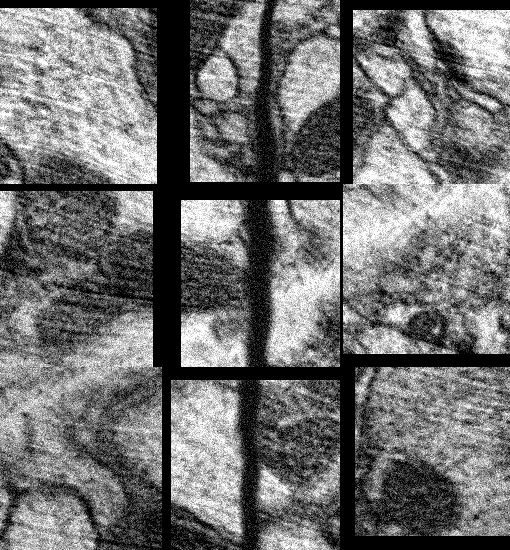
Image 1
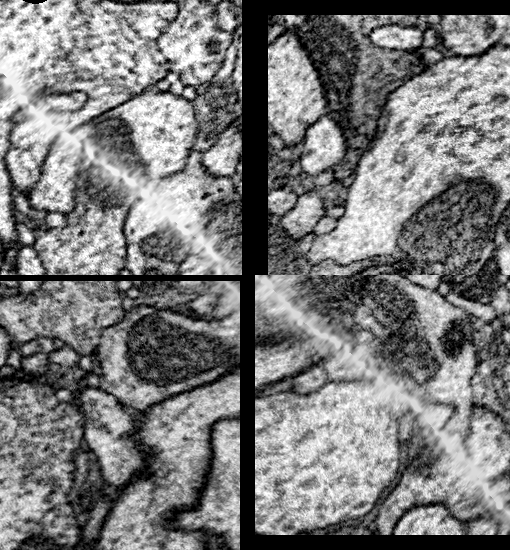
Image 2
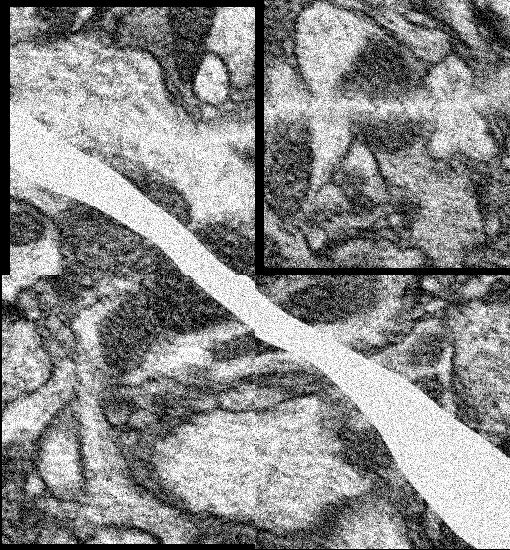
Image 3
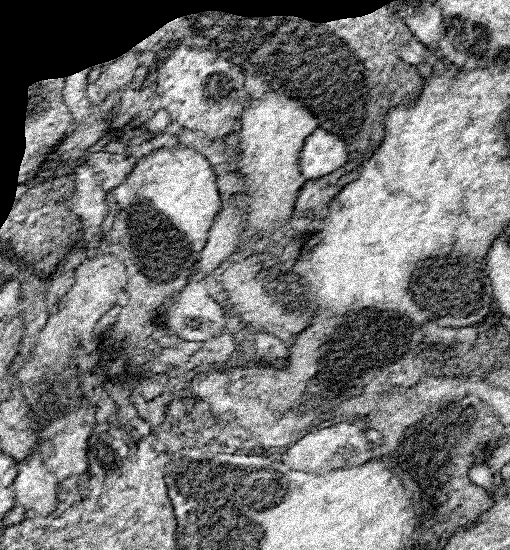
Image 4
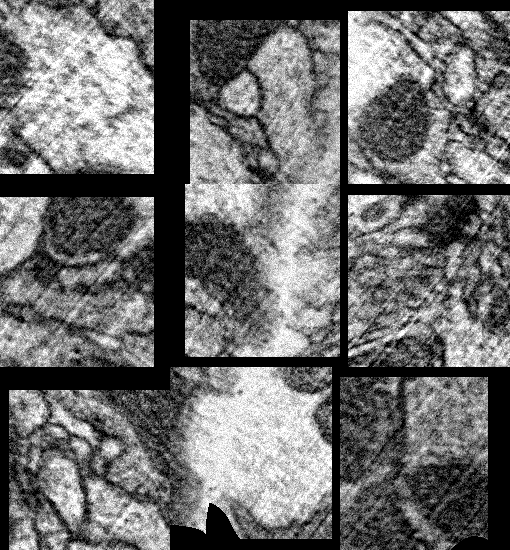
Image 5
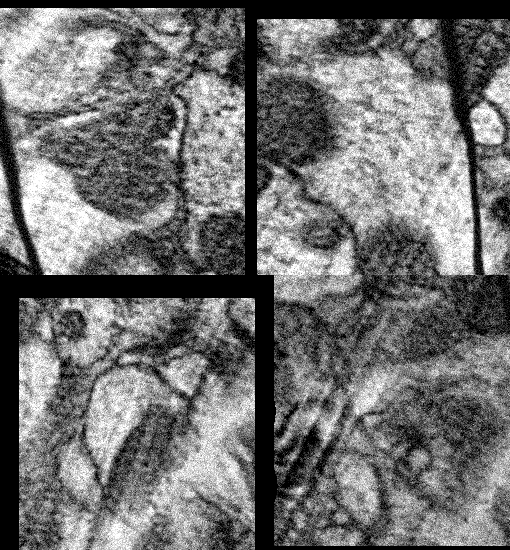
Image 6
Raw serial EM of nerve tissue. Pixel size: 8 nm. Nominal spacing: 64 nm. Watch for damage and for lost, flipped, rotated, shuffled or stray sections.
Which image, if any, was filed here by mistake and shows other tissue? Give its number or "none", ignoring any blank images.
none

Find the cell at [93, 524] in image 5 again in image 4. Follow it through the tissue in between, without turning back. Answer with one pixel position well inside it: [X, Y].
[493, 538]

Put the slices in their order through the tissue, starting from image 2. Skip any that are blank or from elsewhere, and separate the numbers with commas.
2, 3, 1, 6, 4, 5

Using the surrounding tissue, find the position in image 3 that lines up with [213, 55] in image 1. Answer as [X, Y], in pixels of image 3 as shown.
[205, 58]

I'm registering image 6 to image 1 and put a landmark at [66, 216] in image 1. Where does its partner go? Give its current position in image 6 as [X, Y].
[398, 271]

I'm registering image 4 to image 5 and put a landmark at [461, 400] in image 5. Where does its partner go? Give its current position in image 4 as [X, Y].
[125, 538]

